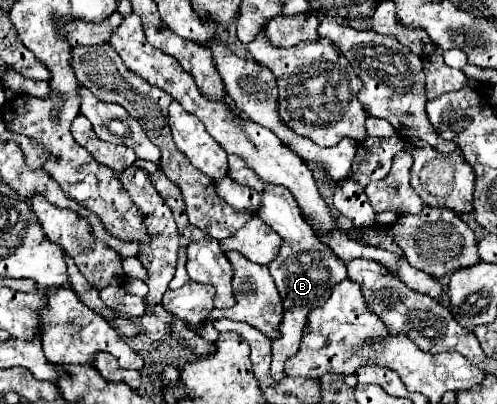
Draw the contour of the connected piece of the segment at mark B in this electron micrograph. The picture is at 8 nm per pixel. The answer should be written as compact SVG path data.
M234 155L228 157L228 169L230 169L228 175L236 183L258 191L258 195L260 195L258 217L282 237L282 247L278 251L278 257L268 265L274 281L276 281L276 287L280 291L282 303L284 303L284 319L280 323L282 337L278 341L274 341L272 365L270 365L270 375L274 381L278 381L280 377L284 377L286 359L292 357L300 347L300 341L302 341L302 335L306 329L306 317L312 313L312 309L322 305L322 301L326 301L326 297L330 297L334 285L338 285L340 281L346 279L346 267L338 257L334 257L334 253L330 253L330 249L326 249L326 245L322 245L316 231L304 221L292 193L286 187L264 183L256 173L252 173L246 167L246 163L240 157L234 157Z

